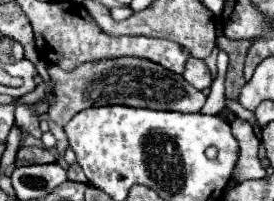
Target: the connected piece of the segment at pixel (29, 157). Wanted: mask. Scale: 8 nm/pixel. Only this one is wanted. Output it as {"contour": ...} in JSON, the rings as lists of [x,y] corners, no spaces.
{"contour":[[[20,147],[16,155],[16,167],[34,165],[34,163],[54,163],[54,155],[42,147]]]}

